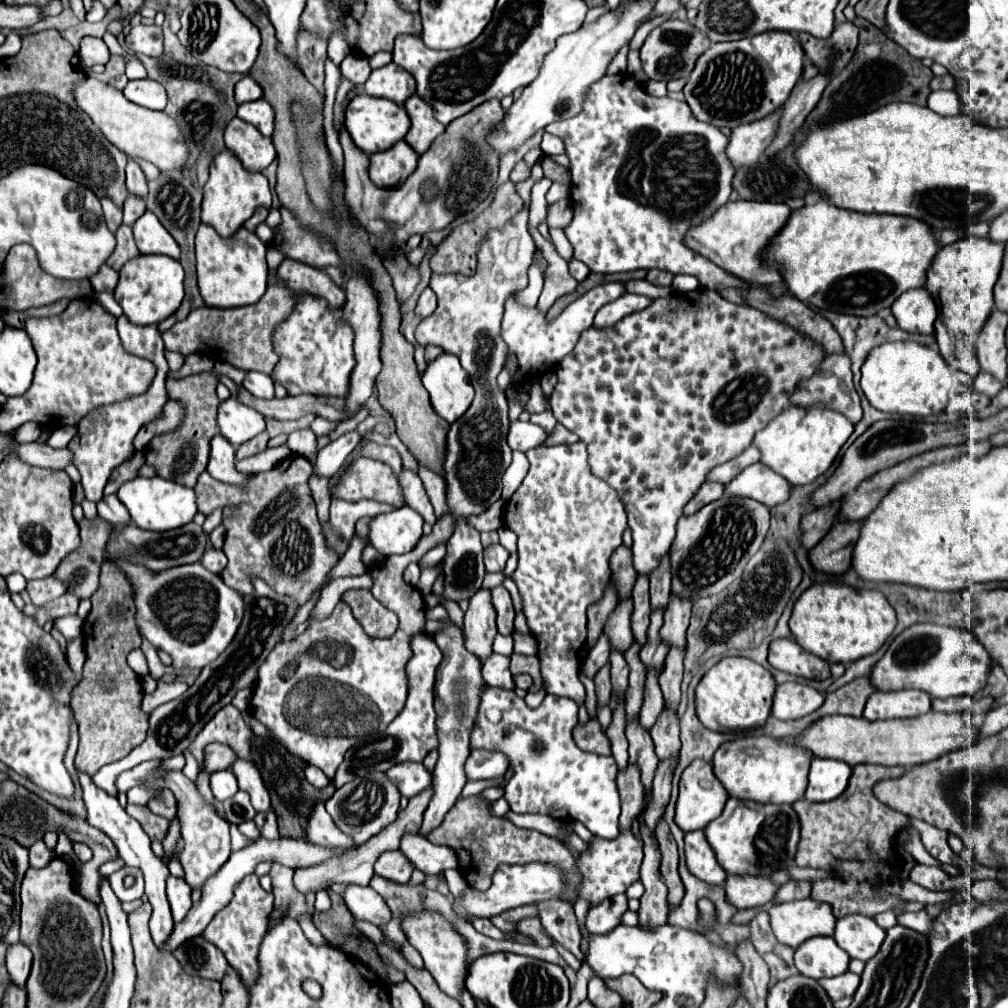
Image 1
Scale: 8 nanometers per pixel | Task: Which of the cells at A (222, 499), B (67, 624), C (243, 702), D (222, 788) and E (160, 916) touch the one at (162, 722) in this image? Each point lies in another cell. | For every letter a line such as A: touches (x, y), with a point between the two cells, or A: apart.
A: touches (276, 591)
B: apart
C: touches (239, 690)
D: apart
E: touches (102, 789)

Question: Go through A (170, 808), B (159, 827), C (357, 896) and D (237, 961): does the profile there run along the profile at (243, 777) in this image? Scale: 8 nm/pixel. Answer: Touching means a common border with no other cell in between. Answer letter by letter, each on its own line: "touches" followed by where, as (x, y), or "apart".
A: apart
B: apart
C: apart
D: apart

